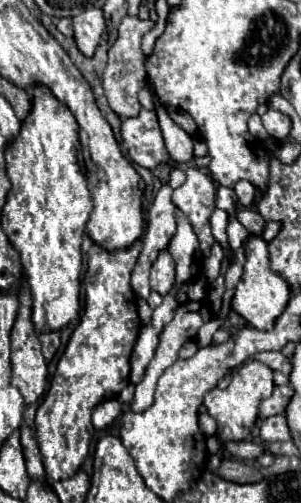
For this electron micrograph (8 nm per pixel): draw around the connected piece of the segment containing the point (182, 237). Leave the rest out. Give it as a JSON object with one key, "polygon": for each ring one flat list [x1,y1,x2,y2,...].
{"polygon":[[176,211,176,223,178,223,178,231,168,245,168,251,174,257,176,283,180,285,180,283,190,281,194,277,194,257,196,257,198,239,192,231,190,221,186,219,186,215,182,211]]}

